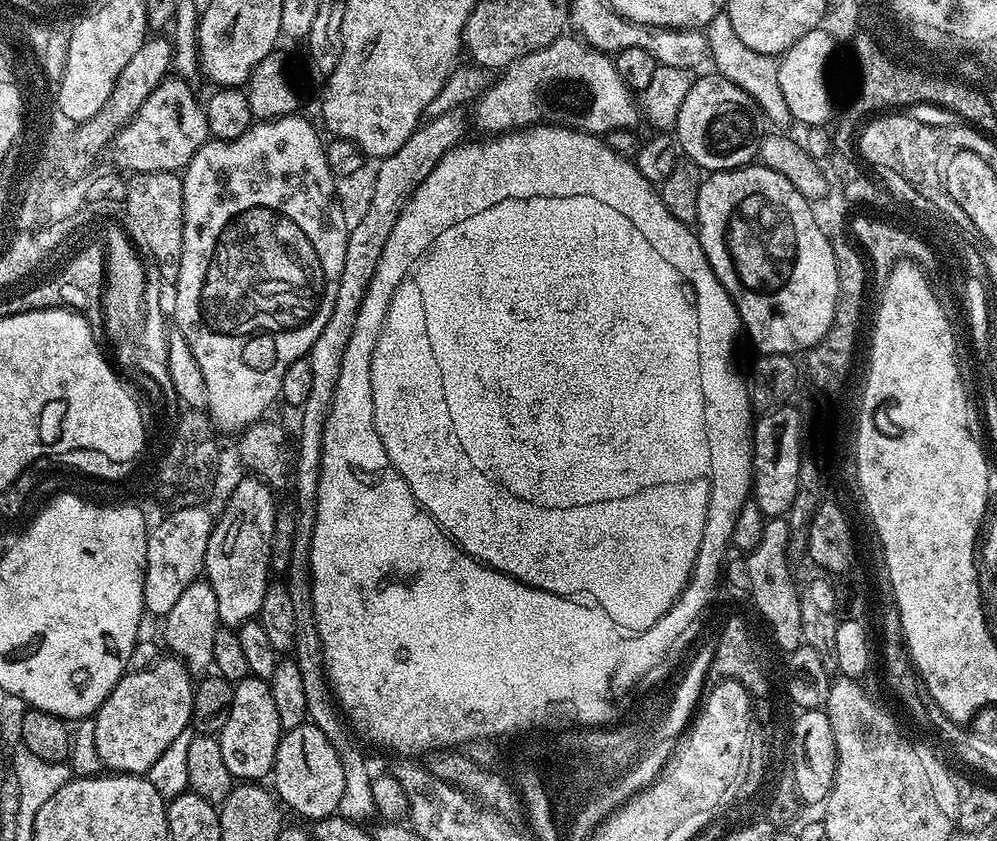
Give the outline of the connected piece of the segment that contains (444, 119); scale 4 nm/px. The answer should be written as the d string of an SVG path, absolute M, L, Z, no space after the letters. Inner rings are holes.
M458 114L434 116L425 119L419 128L402 142L402 146L394 154L383 157L375 165L378 170L378 182L374 184L374 198L370 200L370 210L366 210L362 222L354 226L348 234L346 242L346 258L342 262L342 278L338 278L338 294L334 294L334 310L330 310L330 318L326 318L326 326L322 326L322 334L314 338L314 346L309 350L306 359L310 362L313 372L310 385L310 398L306 398L304 407L299 409L300 441L294 446L294 470L296 466L296 520L308 520L308 524L316 521L316 503L318 502L318 482L322 466L322 438L326 418L330 414L330 406L334 402L334 390L338 386L338 374L342 371L342 354L346 354L346 346L350 342L350 334L354 334L354 322L358 319L358 310L362 307L362 298L366 298L366 290L370 286L370 278L374 278L374 269L378 267L378 258L382 258L382 249L386 246L390 234L394 231L394 222L398 222L398 214L403 210L404 203L418 190L418 186L438 166L444 153L461 143L460 135L464 132L464 122Z

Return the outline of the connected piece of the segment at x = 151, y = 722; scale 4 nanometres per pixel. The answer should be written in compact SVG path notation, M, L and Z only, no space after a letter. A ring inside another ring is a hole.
M172 654L157 658L146 670L125 674L104 700L104 705L94 714L96 725L92 728L92 744L96 747L97 758L108 767L105 769L130 776L146 774L150 766L154 766L154 762L158 762L158 758L166 754L166 746L170 746L170 742L174 742L178 734L189 731L192 722L193 687L193 674L182 659Z

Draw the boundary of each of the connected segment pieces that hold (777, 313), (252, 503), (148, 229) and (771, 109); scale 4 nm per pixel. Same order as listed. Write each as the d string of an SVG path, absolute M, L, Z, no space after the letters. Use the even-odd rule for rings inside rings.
M753 162L744 165L743 168L730 168L727 172L714 172L705 175L702 186L698 190L698 214L696 215L695 227L700 228L698 239L702 250L710 262L718 282L722 282L722 286L730 294L730 298L740 315L743 331L746 336L748 332L753 346L757 348L755 350L757 353L786 352L797 354L796 352L800 352L800 354L804 354L815 347L830 330L835 322L835 308L839 298L838 271L835 266L834 250L831 249L829 234L820 230L814 220L811 203L805 196L798 194L798 190L794 190L793 184L787 178L782 178L782 174L765 168L759 162Z
M244 478L226 497L228 504L224 513L213 523L210 542L206 546L203 575L213 588L218 598L219 623L224 626L239 626L248 620L255 620L260 615L262 598L266 598L266 590L270 583L270 565L272 563L272 535L276 529L276 513L278 505L272 501L269 485L260 478Z
M137 172L129 175L126 181L127 196L122 204L124 208L128 207L127 231L136 248L148 260L152 259L151 267L161 276L161 282L176 284L184 241L184 181L174 172Z
M727 11L718 13L706 25L706 35L710 64L716 67L713 69L719 75L725 76L730 82L734 82L734 86L742 89L747 96L751 96L753 102L756 103L757 109L763 115L765 112L774 123L791 125L793 123L792 115L786 106L786 98L782 98L782 86L778 86L780 65L777 57L750 50L750 46L746 46L742 42L742 38L738 38L734 34L734 26L730 26Z

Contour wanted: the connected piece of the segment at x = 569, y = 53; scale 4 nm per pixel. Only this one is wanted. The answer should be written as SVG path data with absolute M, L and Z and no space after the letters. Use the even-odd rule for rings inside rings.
M575 34L559 36L557 40L550 42L550 46L546 46L542 50L534 50L530 54L526 54L520 60L516 60L514 63L508 65L508 67L503 69L503 71L501 71L497 76L500 77L498 77L496 81L493 79L491 83L487 85L474 104L474 108L476 108L476 124L482 131L484 131L484 134L503 134L505 132L514 132L521 128L531 128L537 124L545 123L545 121L550 124L559 124L562 128L575 128L577 132L603 134L605 132L613 132L619 128L635 129L637 127L636 123L639 122L640 118L642 120L641 109L636 109L637 97L634 95L631 88L625 86L622 82L622 78L618 78L618 70L616 69L613 57L607 52L599 52L597 48L591 47L587 40Z

